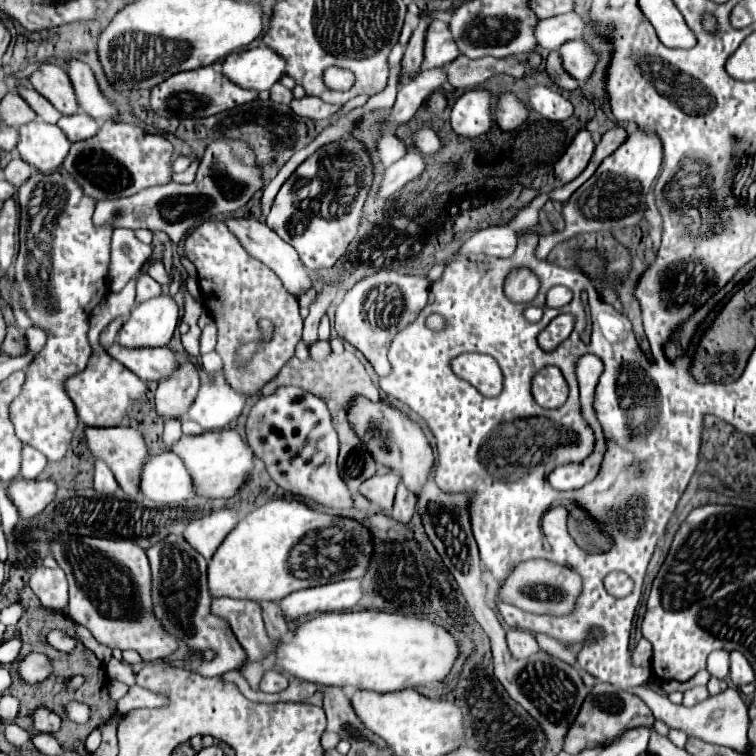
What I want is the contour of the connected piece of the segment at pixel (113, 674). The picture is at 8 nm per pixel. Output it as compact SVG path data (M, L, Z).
M116 660L116 662L108 662L106 672L108 672L108 676L110 676L112 680L126 682L128 686L136 684L136 674L134 674L134 668L132 668L130 664L126 664L126 662L120 662L120 660Z

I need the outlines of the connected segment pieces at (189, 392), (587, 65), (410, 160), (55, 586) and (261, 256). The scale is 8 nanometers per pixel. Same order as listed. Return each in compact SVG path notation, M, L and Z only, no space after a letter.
M190 360L178 364L164 382L158 382L156 412L164 418L182 418L198 392L198 384L200 378L196 366Z
M574 40L574 42L566 42L560 50L564 68L576 78L576 80L588 80L600 60L598 52L588 46L584 40Z
M412 148L404 158L400 158L398 162L394 162L382 176L380 182L380 190L378 196L386 198L386 196L394 196L398 194L408 182L416 180L422 172L426 170L426 158L422 152L418 152L416 148Z
M36 568L30 578L30 588L44 606L62 608L68 606L68 582L60 568Z
M244 218L226 220L226 224L228 224L228 228L236 234L236 238L242 242L242 246L244 246L254 258L258 258L260 262L264 262L268 268L272 268L272 270L280 276L280 280L284 282L284 286L286 286L294 296L300 296L302 290L310 288L308 272L304 270L304 266L302 266L302 262L300 262L296 250L294 250L290 244L286 244L276 232L272 232L266 224L262 224L262 222L258 222L258 220L244 220Z

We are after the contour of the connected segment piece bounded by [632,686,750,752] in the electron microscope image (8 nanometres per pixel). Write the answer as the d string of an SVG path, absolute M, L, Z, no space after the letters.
M636 686L632 688L632 692L644 700L644 704L652 710L656 720L662 720L668 728L674 730L682 730L686 736L694 736L700 738L704 742L710 744L718 744L718 746L726 746L732 748L736 752L748 752L750 742L748 742L748 708L740 696L740 692L736 688L728 688L718 696L710 696L708 700L692 706L692 708L684 708L682 704L672 704L666 694L660 694L656 690L652 690L650 686Z

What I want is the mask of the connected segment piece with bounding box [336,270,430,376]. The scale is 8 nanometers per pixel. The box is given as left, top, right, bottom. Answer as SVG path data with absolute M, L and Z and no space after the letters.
M378 270L356 282L342 302L336 306L336 332L340 338L352 342L374 366L378 376L390 374L388 348L392 338L408 326L428 300L428 280L420 276L406 276L390 270Z

